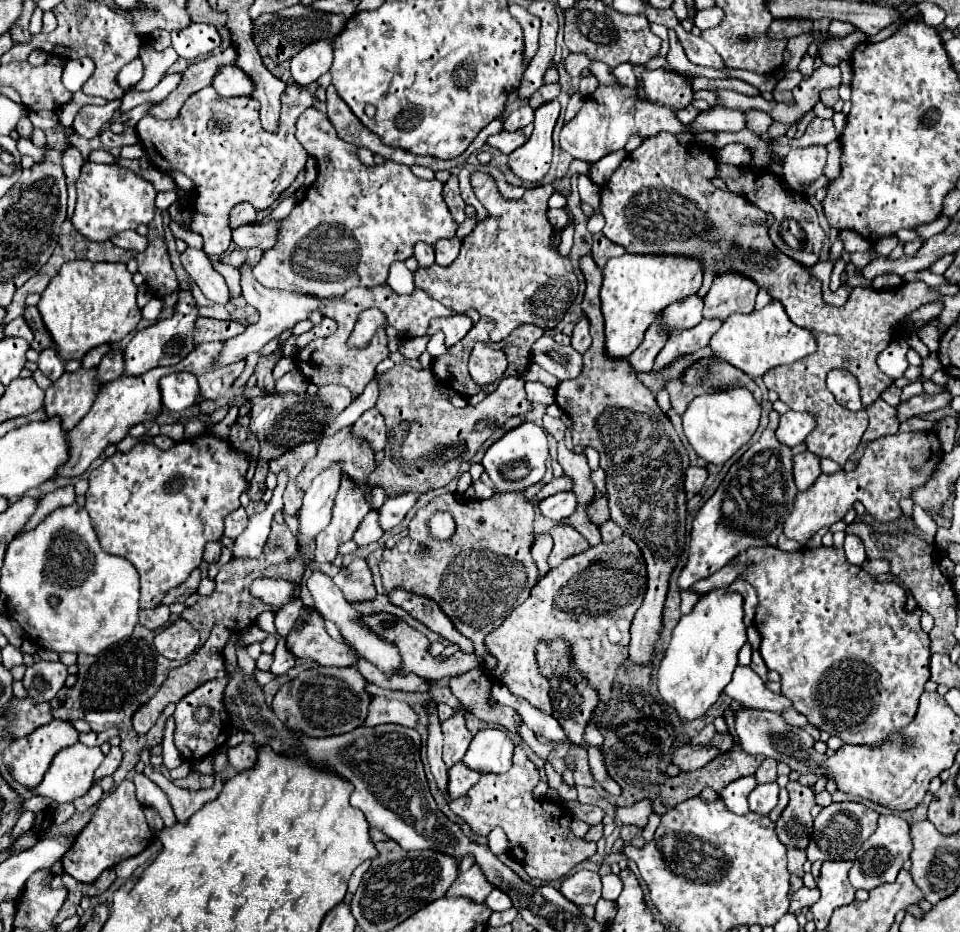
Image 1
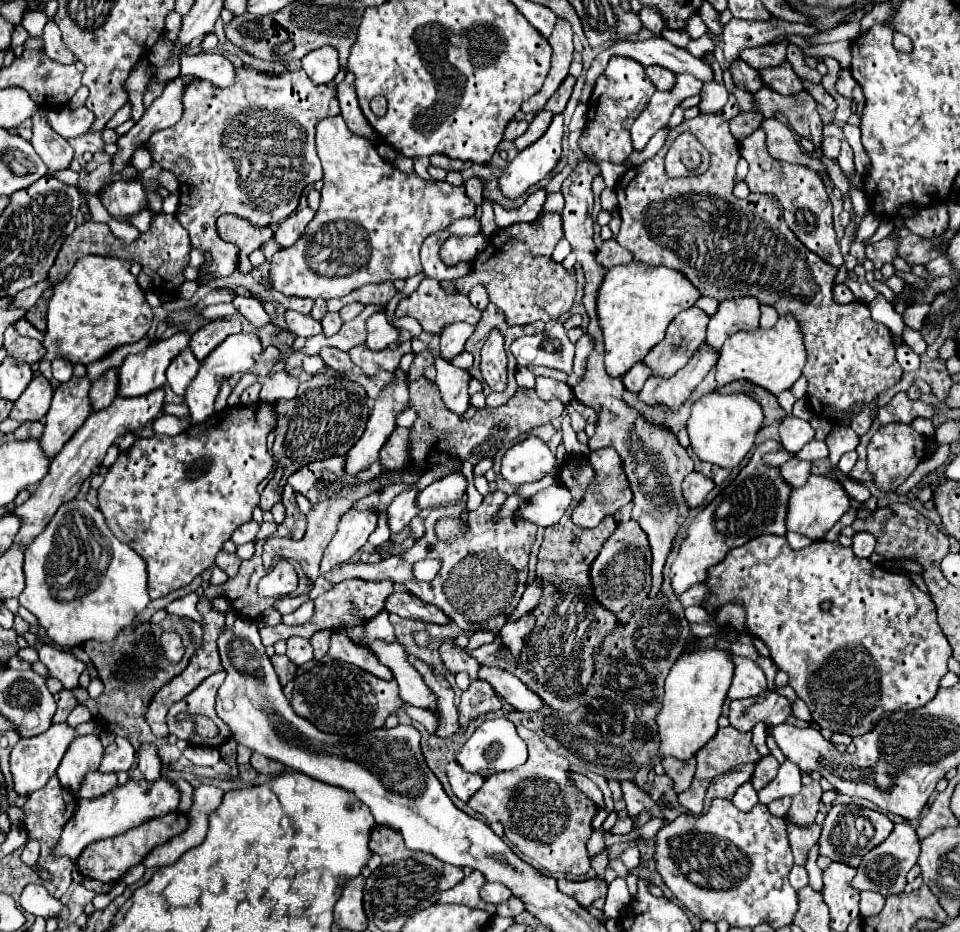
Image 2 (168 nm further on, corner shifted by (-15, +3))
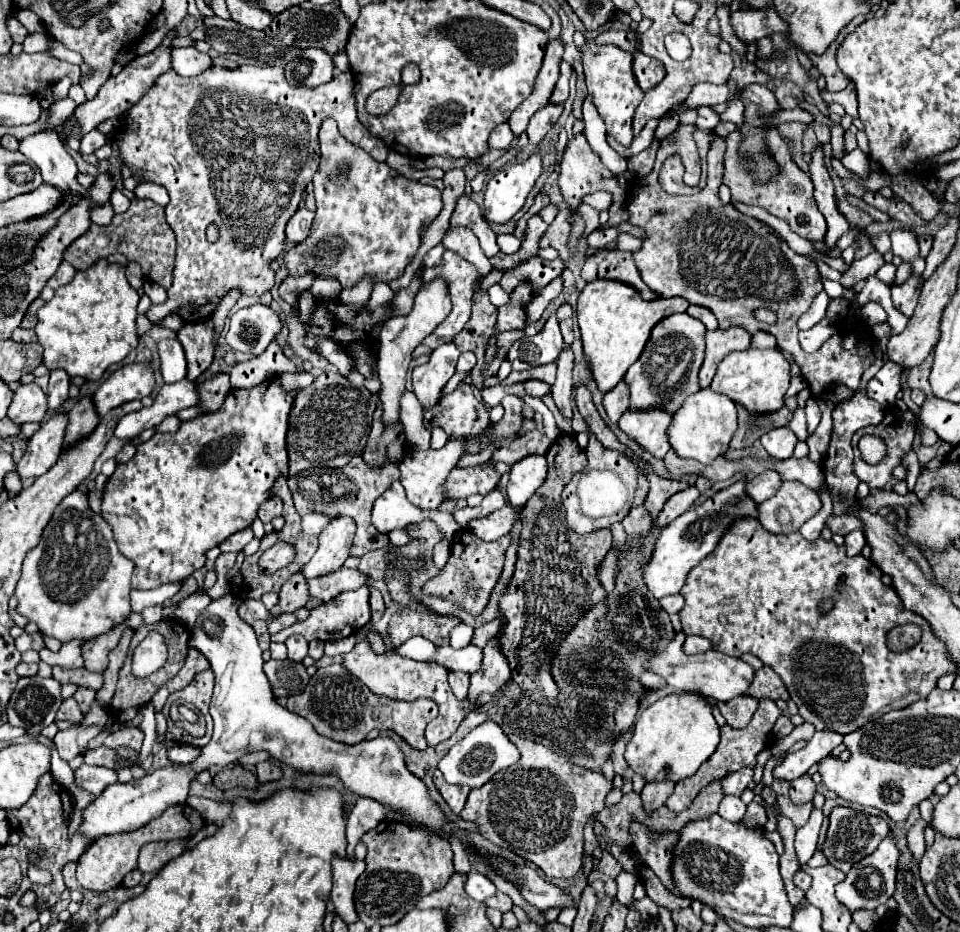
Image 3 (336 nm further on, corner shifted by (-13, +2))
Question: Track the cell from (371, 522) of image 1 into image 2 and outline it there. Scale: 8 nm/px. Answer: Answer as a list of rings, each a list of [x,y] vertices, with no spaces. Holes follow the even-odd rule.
[[[414,488],[404,490],[388,506],[388,524],[390,524],[392,534],[400,532],[406,524],[410,524],[414,516],[418,516],[420,508],[416,508],[416,496],[418,496],[418,490]]]

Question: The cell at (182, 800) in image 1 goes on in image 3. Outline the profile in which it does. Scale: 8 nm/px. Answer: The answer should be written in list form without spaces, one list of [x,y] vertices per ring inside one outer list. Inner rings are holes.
[[[178,839],[178,841],[166,841],[162,845],[156,845],[156,843],[148,843],[142,847],[140,851],[140,861],[138,861],[138,869],[142,873],[150,871],[150,873],[156,873],[162,869],[164,863],[168,863],[170,859],[178,857],[180,853],[186,851],[186,839]]]

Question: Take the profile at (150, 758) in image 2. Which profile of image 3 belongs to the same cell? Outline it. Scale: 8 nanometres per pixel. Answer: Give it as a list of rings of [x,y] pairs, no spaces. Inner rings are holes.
[[[124,727],[124,729],[120,729],[120,731],[110,733],[110,735],[104,739],[104,745],[106,745],[106,747],[112,747],[112,749],[126,747],[126,749],[132,749],[132,751],[140,751],[142,739],[144,739],[144,733],[142,733],[138,727]]]

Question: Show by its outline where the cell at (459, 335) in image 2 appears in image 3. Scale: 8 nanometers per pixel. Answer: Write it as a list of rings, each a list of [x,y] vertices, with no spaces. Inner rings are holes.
[[[452,341],[442,343],[432,351],[430,361],[424,367],[416,367],[412,371],[414,393],[420,399],[424,409],[430,409],[438,401],[442,387],[456,373],[458,357],[460,357],[460,351]]]

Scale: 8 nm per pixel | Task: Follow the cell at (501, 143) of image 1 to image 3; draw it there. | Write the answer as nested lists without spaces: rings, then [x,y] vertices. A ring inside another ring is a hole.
[[[548,103],[540,111],[536,111],[526,129],[528,141],[538,145],[544,139],[544,135],[554,127],[554,123],[558,121],[560,115],[562,115],[562,105],[552,105],[552,103]]]

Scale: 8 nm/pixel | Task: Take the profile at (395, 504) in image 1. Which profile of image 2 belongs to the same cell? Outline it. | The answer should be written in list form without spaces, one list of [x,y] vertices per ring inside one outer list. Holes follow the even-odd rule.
[[[454,472],[434,484],[430,484],[428,488],[424,488],[418,494],[418,506],[420,510],[426,508],[436,508],[440,504],[448,506],[448,504],[456,504],[458,500],[462,500],[466,496],[468,490],[468,482],[466,476],[462,472]]]

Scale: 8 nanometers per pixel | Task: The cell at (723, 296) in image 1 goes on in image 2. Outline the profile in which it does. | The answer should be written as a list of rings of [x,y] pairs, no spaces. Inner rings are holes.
[[[734,298],[720,304],[718,312],[710,318],[706,330],[706,344],[720,352],[724,340],[740,330],[756,330],[760,320],[760,304],[752,298]]]

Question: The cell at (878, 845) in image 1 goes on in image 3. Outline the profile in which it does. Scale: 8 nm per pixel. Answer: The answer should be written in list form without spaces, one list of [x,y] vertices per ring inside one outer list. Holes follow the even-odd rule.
[[[890,833],[878,845],[878,849],[872,855],[864,857],[862,861],[858,861],[858,865],[854,865],[848,871],[846,879],[836,885],[836,897],[838,897],[838,901],[842,905],[846,905],[850,911],[856,911],[856,909],[876,909],[878,905],[886,903],[894,895],[898,861],[900,861],[900,849],[898,849],[894,833]]]

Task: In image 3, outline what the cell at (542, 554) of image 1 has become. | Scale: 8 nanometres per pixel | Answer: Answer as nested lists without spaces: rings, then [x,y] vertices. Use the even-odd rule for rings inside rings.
[[[494,619],[494,621],[490,621],[490,623],[486,623],[486,625],[482,625],[482,627],[478,627],[478,629],[474,629],[474,637],[472,637],[472,643],[476,645],[476,647],[480,647],[480,649],[484,649],[486,647],[486,643],[492,639],[492,635],[496,635],[496,631],[498,631],[498,619]]]

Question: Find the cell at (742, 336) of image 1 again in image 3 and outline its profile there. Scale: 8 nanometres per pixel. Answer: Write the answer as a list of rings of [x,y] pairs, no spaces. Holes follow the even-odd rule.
[[[778,347],[774,349],[746,349],[746,351],[732,351],[728,353],[710,383],[710,389],[716,393],[724,393],[732,401],[746,405],[750,411],[756,413],[770,413],[778,411],[784,405],[784,393],[790,387],[790,361],[782,355]]]

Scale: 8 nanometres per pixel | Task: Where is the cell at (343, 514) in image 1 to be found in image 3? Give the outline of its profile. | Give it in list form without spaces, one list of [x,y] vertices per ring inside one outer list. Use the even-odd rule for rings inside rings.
[[[338,517],[334,519],[320,535],[320,547],[314,553],[314,557],[302,567],[304,577],[320,577],[326,573],[332,573],[344,565],[344,561],[350,555],[350,545],[356,533],[356,523],[350,517]]]

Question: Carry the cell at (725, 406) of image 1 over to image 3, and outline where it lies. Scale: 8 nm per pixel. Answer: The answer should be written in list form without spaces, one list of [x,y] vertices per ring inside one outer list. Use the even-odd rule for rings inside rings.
[[[706,387],[690,395],[684,401],[684,405],[674,413],[674,421],[668,429],[668,435],[672,449],[676,449],[680,457],[696,459],[704,465],[712,465],[714,459],[724,457],[730,451],[730,441],[736,431],[738,431],[738,411],[734,401]]]

